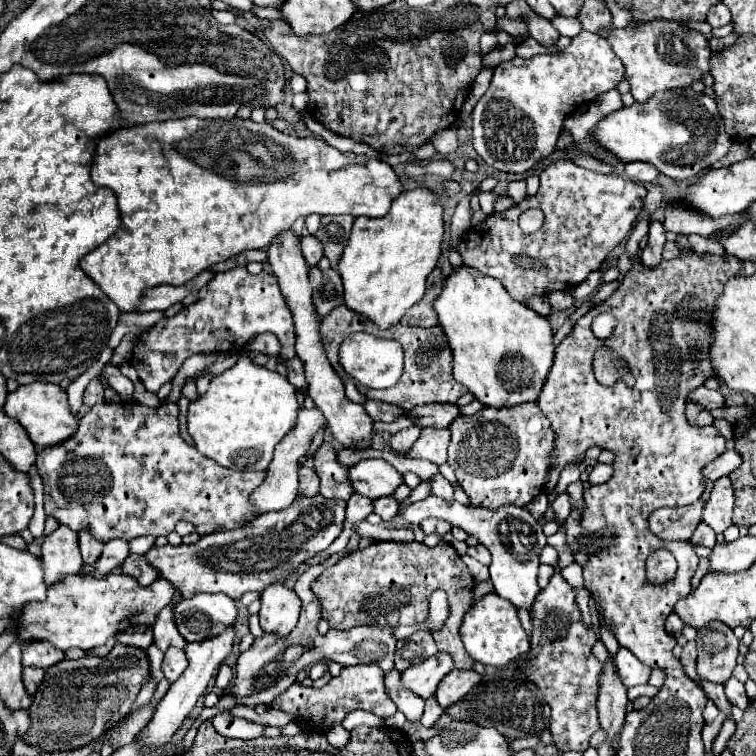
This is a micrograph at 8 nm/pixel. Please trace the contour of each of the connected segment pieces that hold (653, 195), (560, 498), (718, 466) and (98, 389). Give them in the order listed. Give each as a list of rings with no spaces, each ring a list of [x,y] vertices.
[[[650,184],[648,186],[648,196],[646,196],[646,204],[644,204],[644,220],[648,220],[664,202],[664,188],[662,186],[656,186],[656,184]]]
[[[558,494],[554,500],[552,500],[552,512],[554,512],[554,522],[558,526],[562,526],[570,514],[570,500],[568,500],[568,494]]]
[[[726,450],[722,452],[722,456],[718,456],[718,460],[712,460],[710,464],[706,464],[706,468],[702,468],[702,476],[706,476],[708,482],[714,482],[722,476],[728,476],[740,464],[742,464],[740,454],[736,450]]]
[[[94,378],[94,380],[92,380],[92,382],[86,386],[82,402],[84,402],[84,406],[92,408],[94,404],[98,404],[98,402],[102,402],[102,400],[104,400],[104,388],[102,388],[102,380],[100,380],[100,378]]]

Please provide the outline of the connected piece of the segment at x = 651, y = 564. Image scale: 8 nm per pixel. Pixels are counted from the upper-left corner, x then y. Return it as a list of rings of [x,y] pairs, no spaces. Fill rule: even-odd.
[[[658,550],[648,556],[646,570],[648,570],[648,580],[652,584],[664,584],[666,580],[674,578],[676,560],[668,550]]]

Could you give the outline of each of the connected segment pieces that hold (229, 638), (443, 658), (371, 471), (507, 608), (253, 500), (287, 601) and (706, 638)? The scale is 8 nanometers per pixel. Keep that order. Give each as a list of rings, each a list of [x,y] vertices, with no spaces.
[[[226,628],[226,632],[222,632],[220,636],[216,636],[212,640],[194,642],[194,644],[188,644],[184,648],[184,652],[188,656],[188,662],[190,662],[188,668],[184,670],[184,674],[176,682],[170,684],[166,696],[160,700],[160,704],[158,704],[158,708],[154,712],[154,720],[150,720],[150,724],[146,724],[146,728],[142,728],[142,734],[138,734],[136,742],[144,744],[146,750],[160,750],[160,748],[164,748],[166,744],[172,742],[174,732],[180,728],[180,724],[186,720],[186,716],[194,710],[198,698],[204,696],[214,672],[224,662],[224,658],[232,652],[234,636],[236,636],[236,630],[234,628]]]
[[[438,652],[432,658],[428,658],[426,662],[404,670],[400,674],[400,680],[402,680],[404,688],[408,688],[410,692],[414,692],[426,700],[436,692],[436,686],[452,668],[454,668],[454,662],[452,662],[450,654]]]
[[[382,458],[360,460],[350,468],[350,482],[354,490],[366,498],[382,498],[396,492],[404,484],[402,474]]]
[[[486,594],[480,598],[464,616],[464,622],[460,626],[460,636],[466,646],[466,652],[476,660],[482,662],[484,666],[496,666],[502,668],[508,662],[516,660],[520,654],[530,650],[528,636],[524,628],[520,626],[516,608],[508,602],[502,600],[498,594]]]
[[[302,408],[298,412],[298,422],[296,422],[294,430],[288,432],[274,450],[274,458],[270,462],[270,468],[266,470],[264,482],[258,488],[254,488],[254,492],[250,494],[250,506],[256,514],[270,512],[270,510],[282,510],[282,508],[286,508],[294,502],[294,498],[298,496],[298,462],[300,462],[302,456],[306,456],[314,434],[324,424],[326,424],[326,418],[318,408],[312,408],[312,410]]]
[[[272,584],[260,596],[260,626],[264,632],[274,632],[278,636],[288,636],[298,622],[300,614],[300,598],[294,590]]]
[[[708,624],[702,630],[696,630],[696,648],[698,648],[698,674],[702,680],[724,684],[736,666],[738,656],[738,638],[732,628],[726,624]]]

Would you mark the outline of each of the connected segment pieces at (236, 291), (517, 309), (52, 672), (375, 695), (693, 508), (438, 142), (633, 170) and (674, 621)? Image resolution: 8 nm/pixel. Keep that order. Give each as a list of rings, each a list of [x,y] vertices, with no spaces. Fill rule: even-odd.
[[[244,266],[218,272],[206,286],[206,294],[190,306],[184,306],[176,316],[162,318],[150,330],[138,336],[132,348],[132,366],[136,368],[142,384],[148,392],[158,392],[162,384],[170,382],[184,360],[192,354],[236,354],[244,350],[250,338],[262,332],[272,332],[280,340],[280,358],[294,358],[294,320],[292,312],[282,296],[276,276],[262,270],[260,274],[250,274]]]
[[[464,264],[444,278],[434,310],[452,350],[454,380],[464,384],[478,402],[506,408],[538,400],[554,360],[552,328],[546,318],[518,304],[498,280]]]
[[[120,642],[102,658],[86,654],[80,660],[62,660],[46,670],[44,682],[34,694],[34,704],[28,710],[30,728],[24,742],[38,746],[42,752],[68,752],[86,746],[104,734],[112,722],[126,716],[148,680],[150,666],[146,652]]]
[[[356,664],[356,666],[344,666],[340,676],[332,678],[326,686],[314,688],[314,686],[302,686],[300,682],[294,682],[282,696],[278,696],[272,702],[272,708],[280,708],[286,714],[294,718],[296,724],[300,724],[308,732],[326,732],[336,724],[342,724],[346,714],[350,710],[364,710],[372,712],[380,718],[388,718],[396,712],[394,702],[388,698],[382,686],[382,670],[376,664]]]
[[[694,502],[690,506],[678,508],[658,508],[650,514],[650,532],[662,540],[690,540],[692,532],[702,520],[704,502]]]
[[[446,128],[446,130],[440,130],[436,132],[430,142],[434,144],[434,148],[440,152],[440,154],[452,154],[458,146],[458,140],[456,140],[456,130],[454,128]]]
[[[630,162],[630,164],[626,164],[626,176],[634,182],[650,184],[658,176],[658,170],[646,162]]]
[[[675,613],[670,614],[670,616],[668,616],[668,618],[666,619],[665,628],[674,637],[679,637],[680,635],[682,635],[683,627],[684,623]]]

